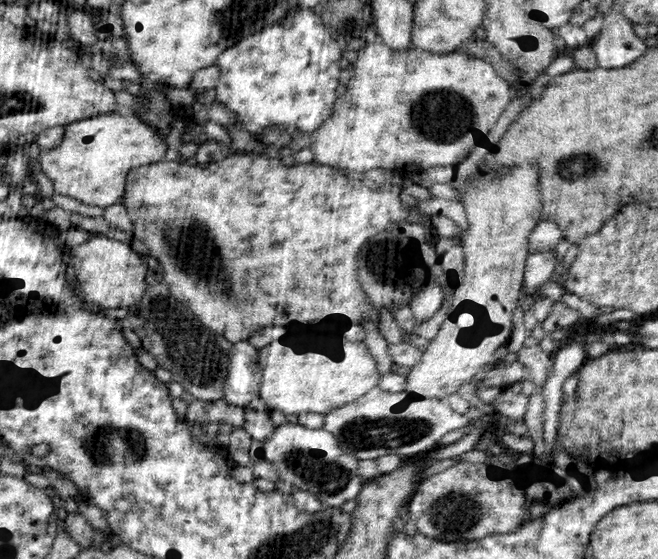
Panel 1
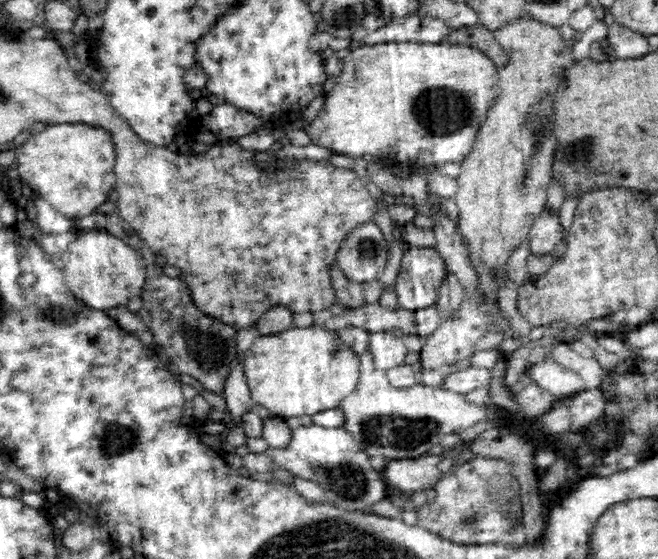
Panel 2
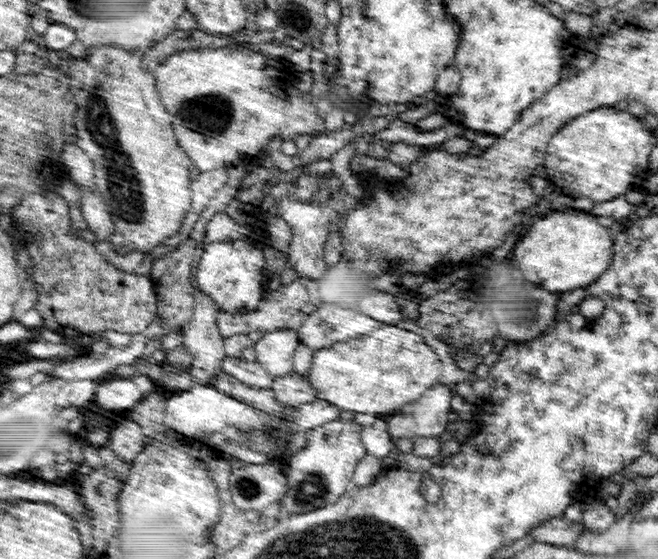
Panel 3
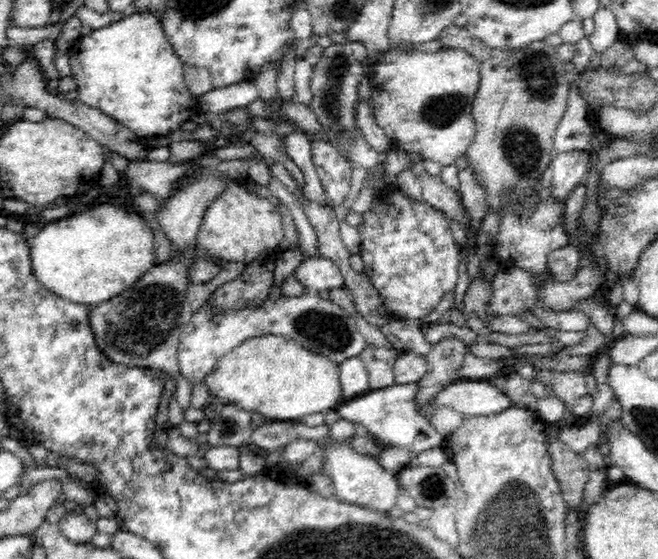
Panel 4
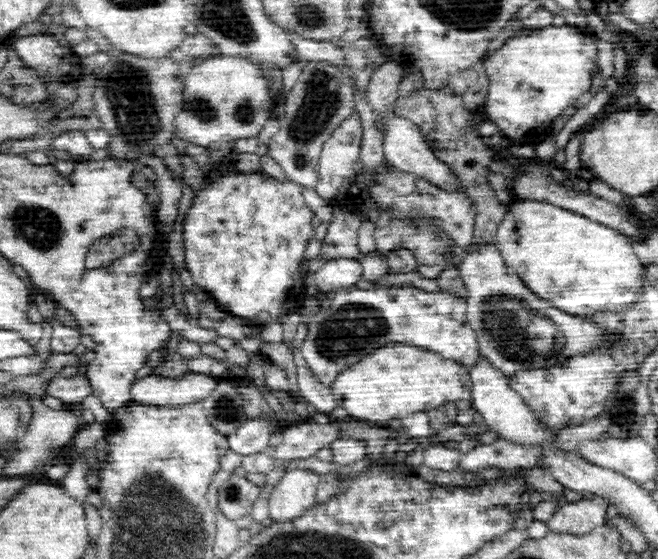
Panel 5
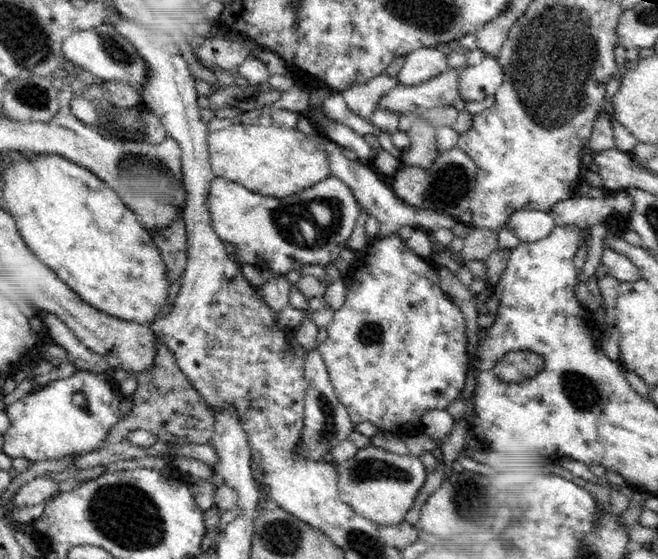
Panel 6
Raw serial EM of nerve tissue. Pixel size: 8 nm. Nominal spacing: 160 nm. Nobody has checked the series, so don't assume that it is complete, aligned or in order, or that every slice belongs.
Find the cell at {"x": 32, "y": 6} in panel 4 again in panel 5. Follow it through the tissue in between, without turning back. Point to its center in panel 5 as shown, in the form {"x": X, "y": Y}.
{"x": 640, "y": 7}

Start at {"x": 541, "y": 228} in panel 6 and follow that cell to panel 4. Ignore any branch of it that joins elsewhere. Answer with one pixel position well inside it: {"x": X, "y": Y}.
{"x": 469, "y": 398}

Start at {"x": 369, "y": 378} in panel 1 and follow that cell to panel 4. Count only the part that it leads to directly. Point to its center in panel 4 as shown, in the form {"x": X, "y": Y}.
{"x": 284, "y": 380}

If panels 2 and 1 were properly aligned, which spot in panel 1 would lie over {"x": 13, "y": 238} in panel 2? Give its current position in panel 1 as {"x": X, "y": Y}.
{"x": 15, "y": 232}

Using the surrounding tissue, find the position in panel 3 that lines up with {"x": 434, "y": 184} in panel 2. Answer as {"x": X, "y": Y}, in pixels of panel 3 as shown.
{"x": 219, "y": 188}

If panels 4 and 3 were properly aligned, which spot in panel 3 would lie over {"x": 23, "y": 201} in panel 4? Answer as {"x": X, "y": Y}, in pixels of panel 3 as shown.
{"x": 631, "y": 189}

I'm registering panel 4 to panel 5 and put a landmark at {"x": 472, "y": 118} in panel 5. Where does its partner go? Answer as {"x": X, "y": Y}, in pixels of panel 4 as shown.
{"x": 187, "y": 115}

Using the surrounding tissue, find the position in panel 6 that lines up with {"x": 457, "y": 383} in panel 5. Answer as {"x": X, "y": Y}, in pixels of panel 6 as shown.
{"x": 228, "y": 148}

